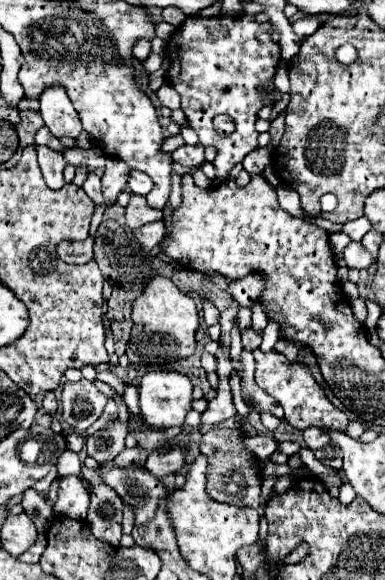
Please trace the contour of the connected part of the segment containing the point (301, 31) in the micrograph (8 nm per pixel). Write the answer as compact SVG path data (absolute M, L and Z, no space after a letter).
M305 17L305 19L299 19L293 23L293 31L299 35L299 37L307 37L311 35L315 29L319 29L319 19L317 17Z

